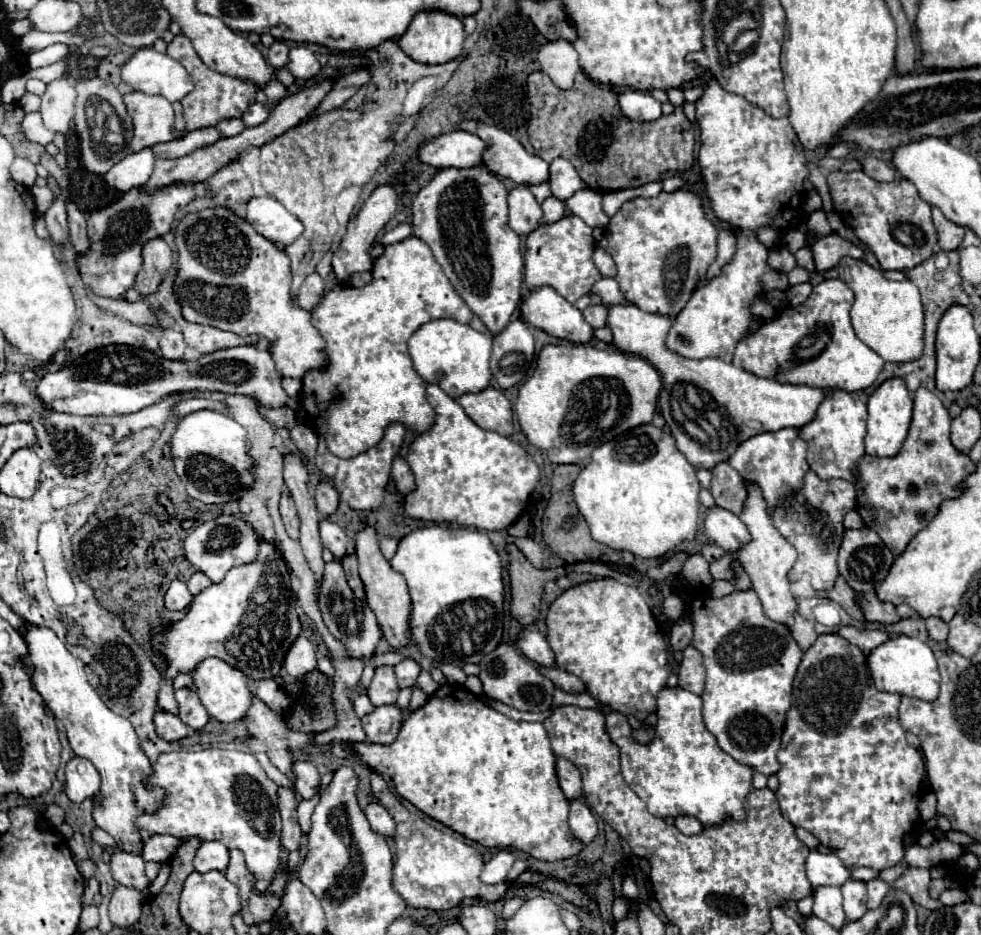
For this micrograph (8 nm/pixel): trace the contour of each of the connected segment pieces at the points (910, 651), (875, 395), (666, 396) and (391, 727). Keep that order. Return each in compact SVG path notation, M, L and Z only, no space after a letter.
M900 634L880 644L876 650L868 654L868 666L876 688L882 692L896 692L900 696L912 696L912 698L932 702L940 690L940 672L938 672L938 662L934 658L934 652L926 642L920 642L916 638Z
M888 378L868 398L868 432L864 438L866 454L870 456L894 456L906 440L908 426L912 422L912 398L902 378Z
M634 304L610 306L608 310L608 326L614 332L614 346L622 352L642 356L660 372L660 414L670 426L678 450L692 466L710 470L718 462L728 460L744 440L762 432L804 426L814 418L816 408L824 398L824 390L760 378L720 358L682 358L664 346L670 324L670 316L650 314Z
M396 704L380 706L372 714L362 718L368 742L392 744L402 728L402 710Z

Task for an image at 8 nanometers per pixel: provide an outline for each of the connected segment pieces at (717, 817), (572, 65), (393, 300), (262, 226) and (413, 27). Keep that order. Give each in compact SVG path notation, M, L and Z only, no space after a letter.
M680 686L662 688L660 694L658 694L658 726L654 728L654 738L652 738L650 742L646 742L646 744L634 740L634 736L632 736L634 730L632 730L632 726L628 724L628 718L626 718L624 714L620 714L620 712L608 712L608 714L606 714L606 730L608 730L610 738L612 738L612 742L616 742L616 746L620 748L620 764L622 764L622 776L624 776L624 780L626 780L628 786L646 802L650 814L654 814L654 816L658 816L658 818L668 818L668 816L674 816L674 818L676 818L676 816L680 816L680 814L686 814L686 816L692 816L692 818L700 820L702 826L718 826L718 824L726 822L728 818L732 818L732 820L744 820L744 818L746 818L746 814L744 814L744 802L746 802L748 794L754 790L754 786L752 786L754 768L736 762L730 754L726 754L726 752L718 746L716 738L714 738L714 736L706 730L706 726L704 726L704 720L702 720L702 698L700 698L698 694L692 694L692 692L688 692L688 690L680 688Z
M568 40L546 42L538 52L538 62L542 72L548 74L560 90L570 90L574 76L580 72L578 54Z
M416 236L384 248L384 254L374 262L372 282L368 286L350 290L336 286L312 310L312 326L318 328L328 346L328 366L324 370L312 370L304 376L298 416L302 422L306 420L306 424L314 428L316 434L326 438L328 450L332 454L338 458L352 458L362 454L368 450L368 446L376 446L376 442L380 442L384 428L392 422L402 422L414 432L424 432L432 426L434 410L426 402L426 382L420 378L420 374L416 374L412 358L406 352L406 342L412 332L432 318L454 318L468 324L472 312L450 286L430 248Z
M270 196L250 198L246 204L246 220L258 234L280 246L292 244L304 230L302 222Z
M432 10L432 12L420 12L410 22L404 36L398 38L398 46L416 62L422 64L444 64L462 54L464 48L464 26L458 16Z

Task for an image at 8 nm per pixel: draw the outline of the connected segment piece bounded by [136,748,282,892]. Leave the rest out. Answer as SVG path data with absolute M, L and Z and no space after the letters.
M206 748L198 752L168 752L160 754L160 758L152 764L152 774L144 778L144 786L162 788L164 802L160 810L152 814L140 814L136 818L136 826L146 830L148 834L170 834L178 838L200 838L200 840L218 840L228 850L240 850L246 858L248 870L256 876L256 892L264 892L272 880L276 870L280 870L280 814L276 808L276 790L278 786L264 774L260 762L250 752L238 750L220 750Z

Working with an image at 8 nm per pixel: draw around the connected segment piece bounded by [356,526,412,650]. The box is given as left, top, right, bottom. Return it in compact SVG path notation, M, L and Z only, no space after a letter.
M364 526L362 530L356 532L356 556L358 556L358 572L366 588L366 602L370 610L376 614L378 624L384 632L384 638L388 644L396 650L408 644L410 640L410 610L412 610L412 600L408 594L408 586L404 582L404 576L396 570L392 570L390 562L382 556L380 546L378 546L378 534L372 526Z

